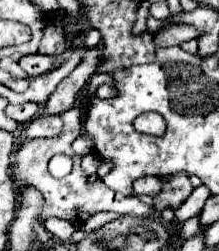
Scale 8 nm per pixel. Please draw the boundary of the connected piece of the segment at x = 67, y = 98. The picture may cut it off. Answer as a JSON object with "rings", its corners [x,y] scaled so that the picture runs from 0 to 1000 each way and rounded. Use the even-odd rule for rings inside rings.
{"rings":[[[452,191],[397,199],[370,255],[224,382],[224,398],[205,414],[205,454],[279,454],[288,438],[315,438],[342,414],[352,375],[370,367],[388,327],[416,311],[416,295],[434,295],[434,271],[443,271],[452,239],[461,239]]]}

